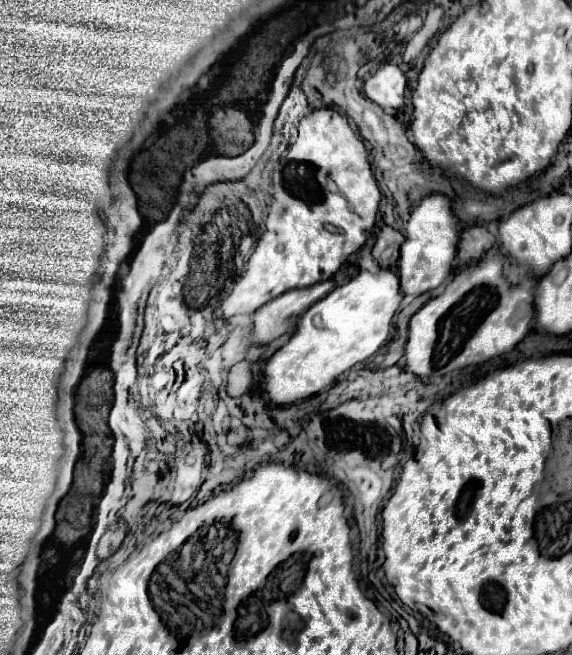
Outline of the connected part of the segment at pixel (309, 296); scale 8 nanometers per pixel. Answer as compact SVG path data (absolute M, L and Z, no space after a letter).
M324 280L308 288L298 288L298 290L288 290L286 294L266 302L266 306L258 308L254 312L254 322L252 322L252 334L256 344L268 344L270 340L282 336L288 332L300 314L304 314L314 302L322 300L328 292L332 292L336 282Z

